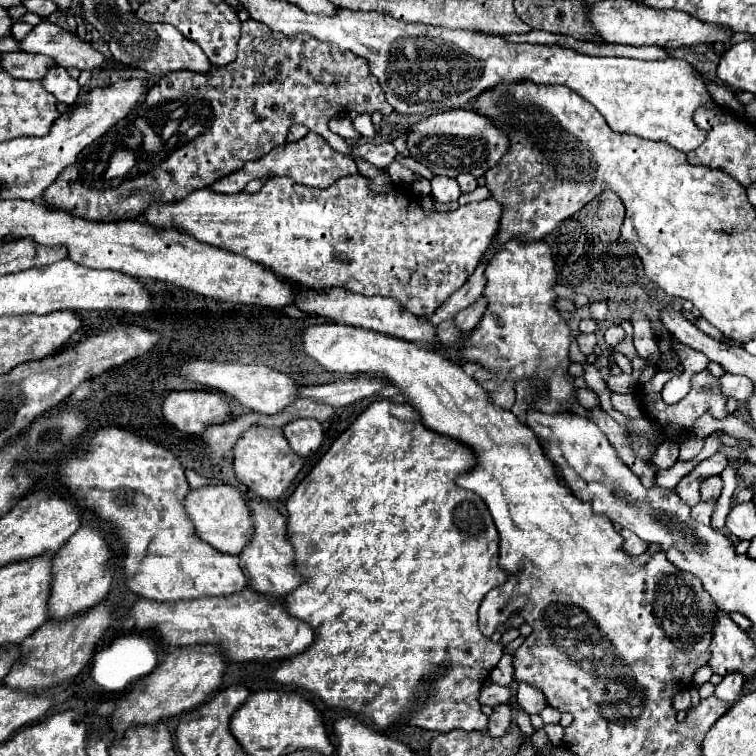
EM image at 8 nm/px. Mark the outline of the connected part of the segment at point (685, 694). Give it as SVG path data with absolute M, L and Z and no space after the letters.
M689 690L678 692L673 698L673 707L676 711L686 711L691 707L691 695Z

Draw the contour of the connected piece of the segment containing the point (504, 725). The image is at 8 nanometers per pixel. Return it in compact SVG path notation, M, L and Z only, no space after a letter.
M495 705L493 713L489 715L489 733L503 735L511 723L511 707L509 705Z

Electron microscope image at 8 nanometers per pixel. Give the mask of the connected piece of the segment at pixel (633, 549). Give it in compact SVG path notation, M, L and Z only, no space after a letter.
M623 529L621 537L623 537L623 547L625 547L627 555L643 555L647 551L647 545L629 529Z

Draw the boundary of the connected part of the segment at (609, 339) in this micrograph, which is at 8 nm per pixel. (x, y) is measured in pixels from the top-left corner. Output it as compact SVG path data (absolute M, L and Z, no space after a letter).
M613 325L613 327L609 327L609 329L605 331L605 343L607 343L609 347L619 345L619 343L623 341L623 337L625 337L625 331L623 331L619 325Z

